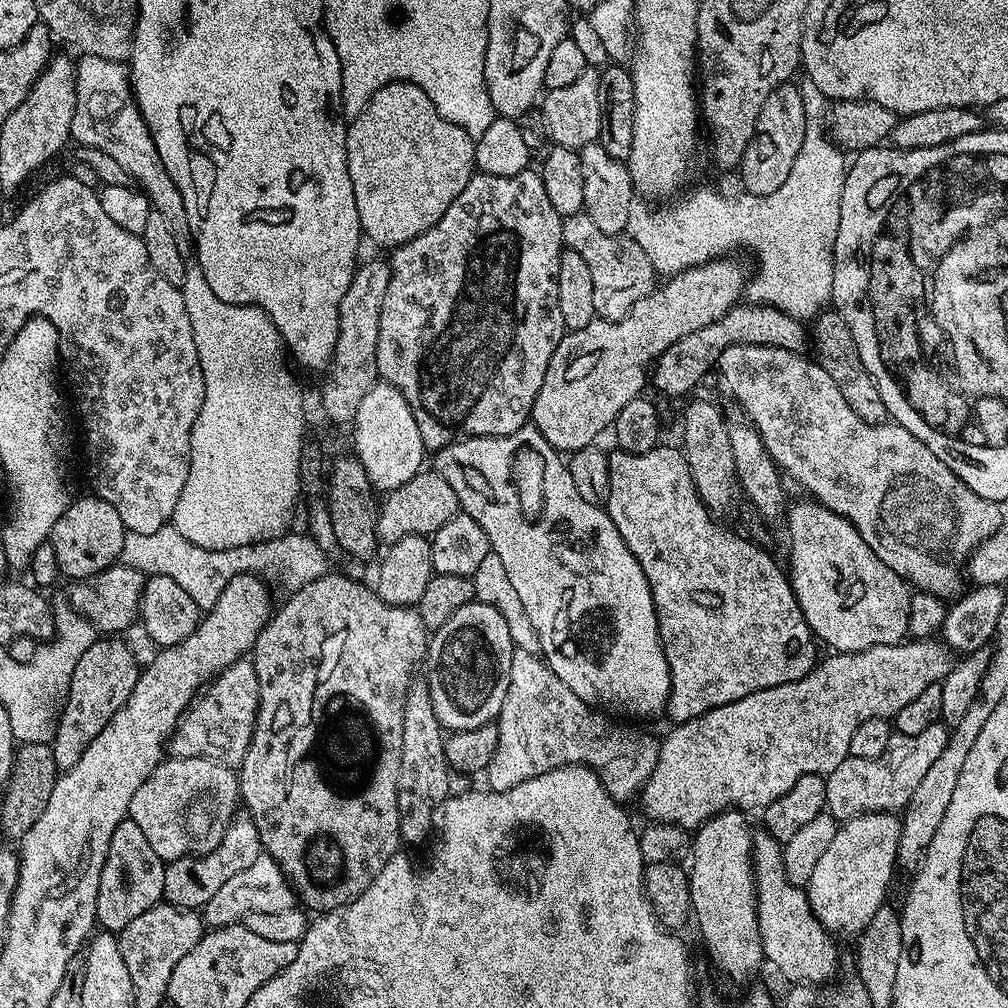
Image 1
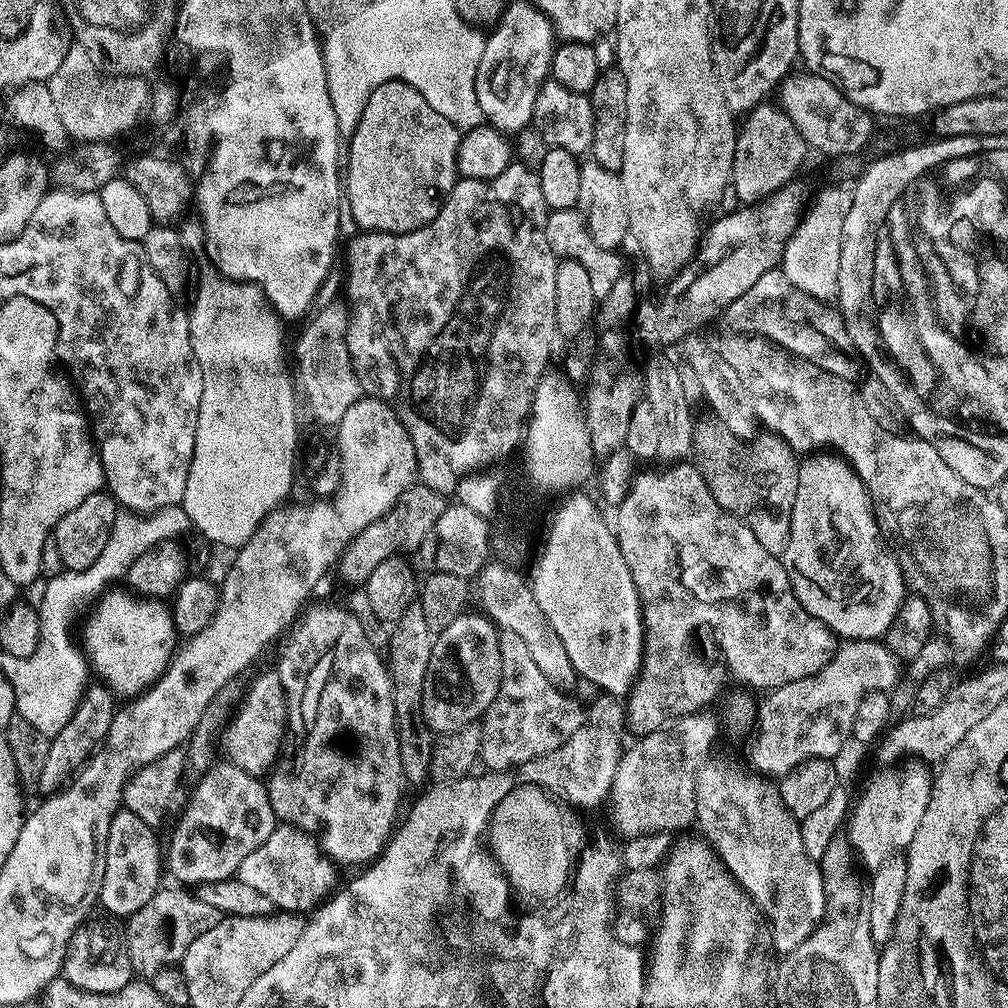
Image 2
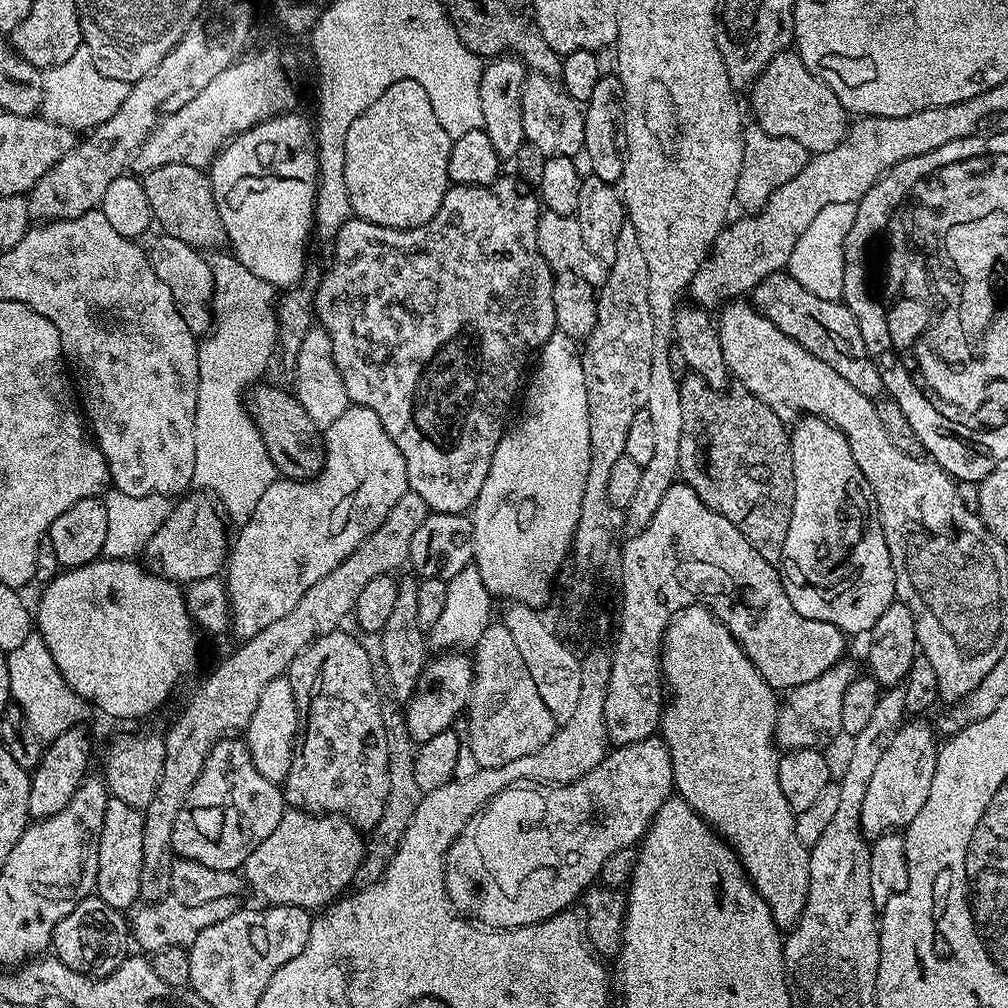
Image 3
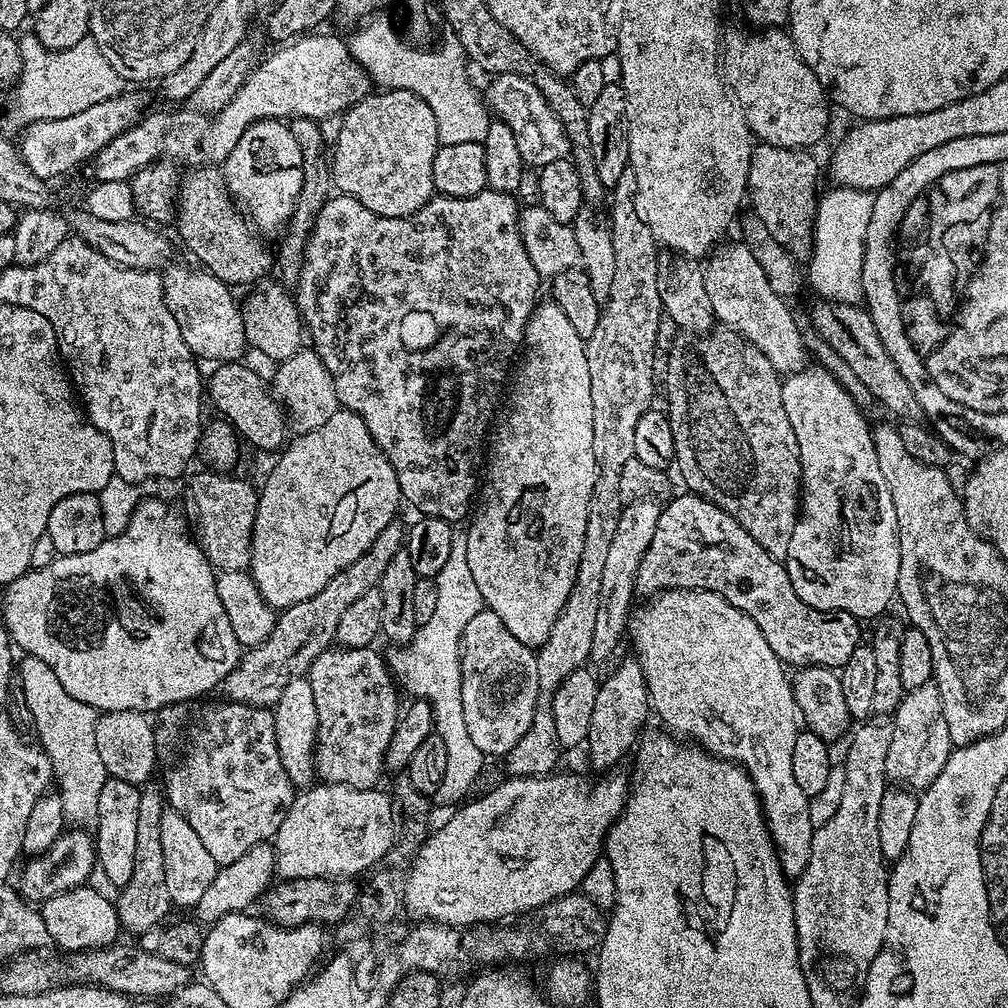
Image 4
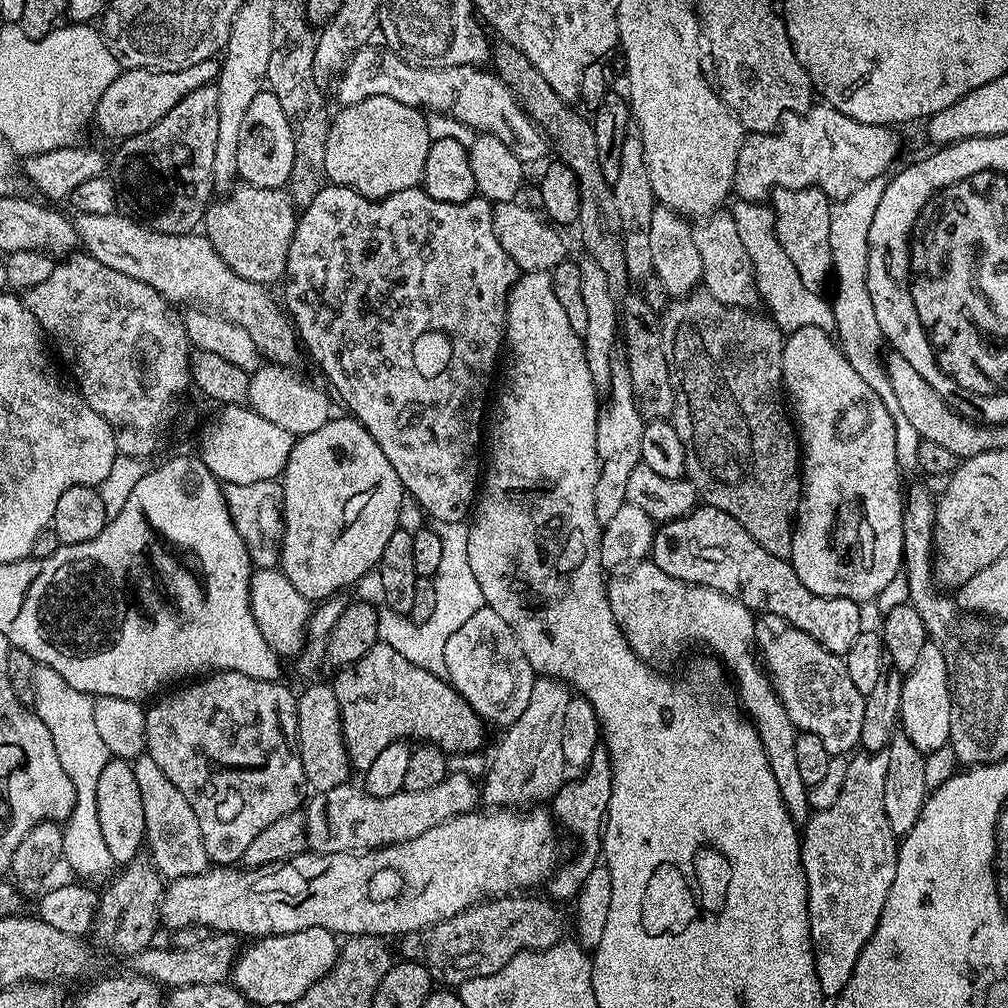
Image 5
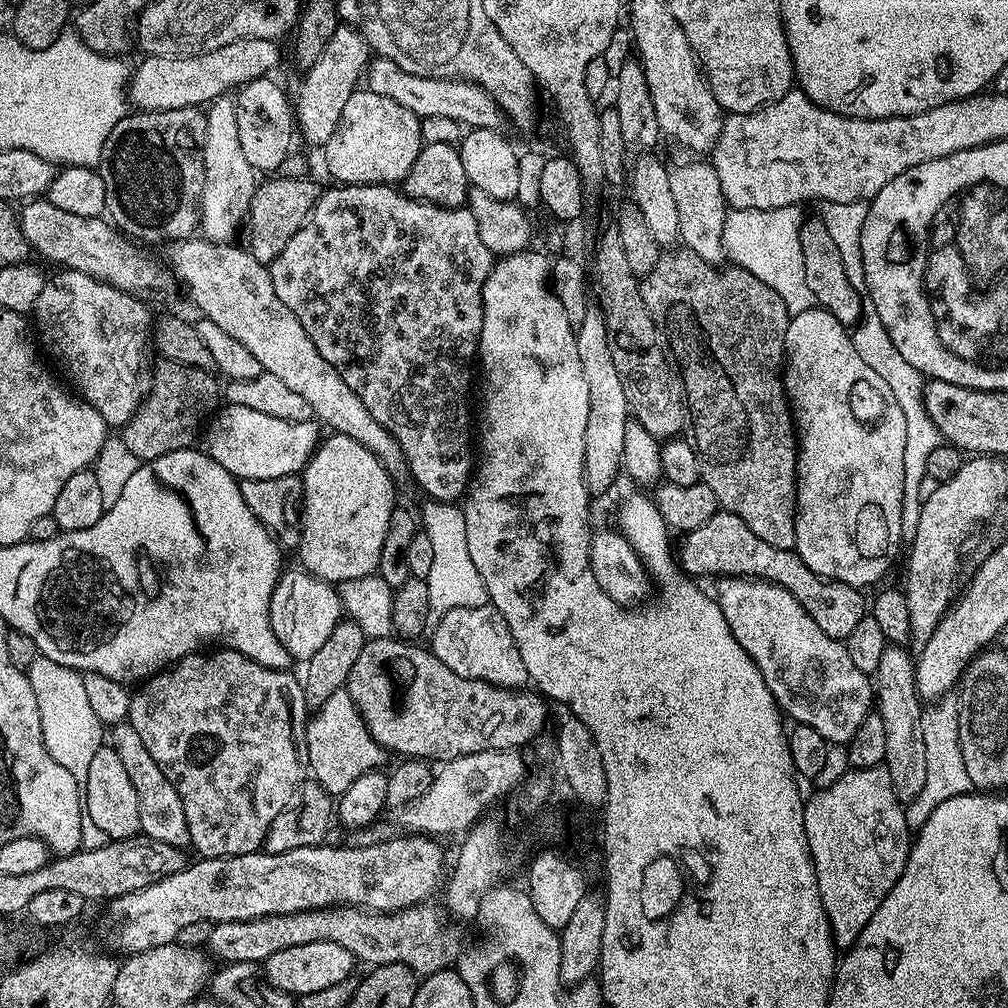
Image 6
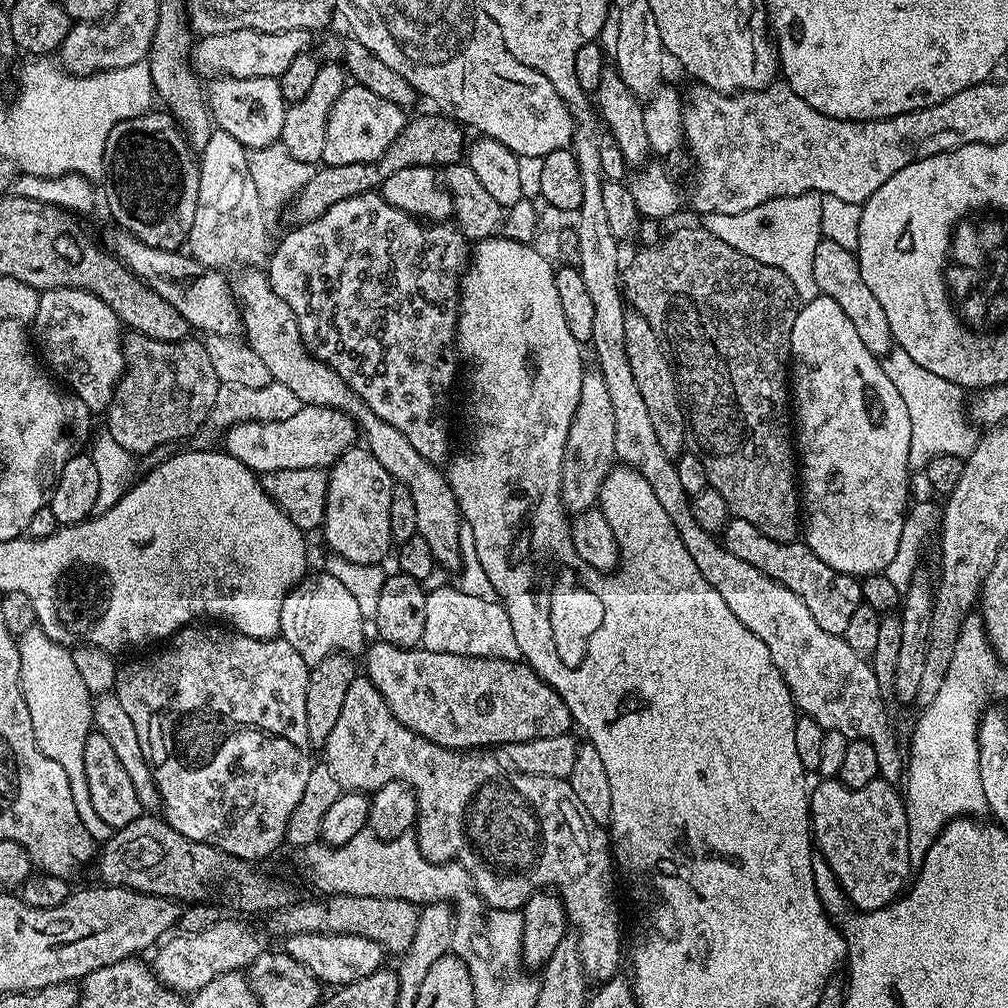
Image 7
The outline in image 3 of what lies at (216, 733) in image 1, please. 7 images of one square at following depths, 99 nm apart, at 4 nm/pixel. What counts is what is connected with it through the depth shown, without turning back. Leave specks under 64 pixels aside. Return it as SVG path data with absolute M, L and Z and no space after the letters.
M287 675L274 678L262 690L257 709L246 727L246 743L254 766L264 778L270 778L270 782L278 785L283 785L292 769L294 745L297 743L298 729L302 724L302 712L301 709L300 712L296 709L296 700L298 694L292 689Z

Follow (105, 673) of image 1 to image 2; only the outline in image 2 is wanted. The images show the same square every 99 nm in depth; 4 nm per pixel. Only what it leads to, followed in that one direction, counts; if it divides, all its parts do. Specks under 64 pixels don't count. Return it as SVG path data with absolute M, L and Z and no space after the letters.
M93 682L84 688L72 717L66 722L66 726L62 726L62 730L58 730L58 734L50 739L49 754L38 783L39 790L44 791L44 794L59 792L92 759L108 737L110 722L116 715L117 707L117 701L103 684Z

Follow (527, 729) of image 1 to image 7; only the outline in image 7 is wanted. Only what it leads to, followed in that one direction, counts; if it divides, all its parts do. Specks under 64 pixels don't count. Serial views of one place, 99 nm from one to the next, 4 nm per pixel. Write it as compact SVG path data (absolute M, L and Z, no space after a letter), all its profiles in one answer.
M459 586L453 588L436 588L428 592L426 598L426 630L424 631L423 648L431 652L441 652L442 654L462 654L463 656L473 656L474 658L498 658L499 660L520 660L521 655L518 650L518 642L514 642L514 626L510 626L510 614L506 614L503 604L492 601L484 602L481 598L476 598L468 593L464 593Z

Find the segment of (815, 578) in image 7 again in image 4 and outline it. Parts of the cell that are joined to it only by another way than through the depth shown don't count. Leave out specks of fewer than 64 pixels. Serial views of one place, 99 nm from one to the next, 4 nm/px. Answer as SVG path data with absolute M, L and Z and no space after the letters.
M683 494L684 496L673 495L671 499L660 509L660 517L658 518L658 526L654 530L654 538L650 542L650 546L646 550L646 554L642 558L642 562L638 566L638 574L636 575L637 593L644 598L651 598L659 593L667 592L674 588L687 588L689 590L703 590L706 592L717 592L722 598L726 598L726 602L730 602L739 612L745 612L750 618L754 618L754 622L758 622L758 630L762 630L762 634L766 634L766 642L770 644L770 650L774 650L774 654L786 666L796 664L797 669L807 668L830 668L839 670L844 667L846 658L850 658L850 654L854 654L854 650L862 642L860 636L861 621L855 616L846 614L845 612L823 612L817 608L806 606L806 602L802 602L802 598L798 598L798 594L794 594L794 586L790 582L790 574L785 570L781 561L770 558L770 554L766 554L766 550L762 550L762 546L758 546L758 542L754 542L754 538L750 538L750 534L746 534L746 530L742 530L742 526L734 518L730 518L730 514L726 514L718 506L714 506L708 500L703 500L695 494Z

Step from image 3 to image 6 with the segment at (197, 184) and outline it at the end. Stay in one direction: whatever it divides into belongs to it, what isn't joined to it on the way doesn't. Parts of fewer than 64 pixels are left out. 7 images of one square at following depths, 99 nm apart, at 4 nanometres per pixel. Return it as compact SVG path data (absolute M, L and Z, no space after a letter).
M285 174L277 175L259 185L250 202L248 218L242 225L242 240L246 245L248 253L258 262L266 266L271 265L282 250L286 250L286 242L298 234L298 230L308 221L312 214L312 208L320 198L322 191L321 185L318 186L314 181L308 180L304 176L290 176Z

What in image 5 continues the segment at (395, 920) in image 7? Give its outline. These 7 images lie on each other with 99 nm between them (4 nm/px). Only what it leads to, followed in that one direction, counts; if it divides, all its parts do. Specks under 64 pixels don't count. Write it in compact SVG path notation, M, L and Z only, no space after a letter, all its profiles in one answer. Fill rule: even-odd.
M509 894L499 898L489 898L479 904L473 904L472 907L468 908L465 912L459 912L454 918L446 918L446 922L438 922L434 926L423 928L421 932L407 932L399 941L401 952L399 955L405 960L413 960L422 966L426 966L426 970L432 975L433 981L440 986L459 986L466 983L467 980L482 978L490 974L498 974L498 970L502 970L502 966L506 966L506 962L510 962L514 959L519 952L530 952L542 948L549 948L558 943L559 940L565 939L564 912L560 909L563 907L561 907L559 903L553 902L551 899L543 898L544 900L539 900L538 897L532 895L536 894ZM217 932L205 935L200 944L190 950L178 950L171 946L156 947L149 946L136 953L134 957L135 975L147 976L148 979L155 980L165 989L171 990L194 986L195 984L219 984L227 981L232 975L236 958L242 951L242 940L234 932Z

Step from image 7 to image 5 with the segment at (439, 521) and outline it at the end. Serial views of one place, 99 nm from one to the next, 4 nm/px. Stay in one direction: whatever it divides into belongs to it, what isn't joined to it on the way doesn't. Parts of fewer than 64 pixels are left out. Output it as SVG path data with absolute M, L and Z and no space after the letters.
M119 211L108 214L79 213L75 217L76 234L83 251L93 256L102 266L110 266L110 270L118 270L118 274L126 274L130 278L138 278L138 282L146 282L146 286L154 286L158 294L162 294L165 300L173 305L188 304L184 306L199 306L204 310L211 310L219 314L225 320L234 322L254 338L254 346L258 346L261 357L273 364L285 366L295 365L295 360L302 356L302 348L298 343L298 334L291 321L286 317L285 311L279 303L272 301L272 296L267 287L254 282L246 282L246 278L238 278L226 262L214 250L207 236L203 234L189 234L175 236L174 234L162 234L158 230L150 230L145 224L139 224Z

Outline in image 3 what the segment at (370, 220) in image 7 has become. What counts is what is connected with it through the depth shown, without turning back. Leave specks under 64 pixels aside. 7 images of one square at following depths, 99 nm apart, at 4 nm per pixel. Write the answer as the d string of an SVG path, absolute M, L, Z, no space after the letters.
M507 174L501 175L496 183L491 186L481 186L479 184L457 184L449 187L448 193L442 198L442 206L438 206L438 214L434 214L434 218L430 218L430 222L426 222L417 228L391 228L390 226L378 226L374 222L366 222L351 218L338 230L336 239L330 244L332 250L332 265L327 266L326 271L320 279L315 294L314 316L318 321L319 327L325 328L330 338L330 346L332 347L332 357L336 363L338 374L342 374L342 382L346 386L346 394L349 401L353 405L361 408L369 408L374 410L374 414L378 414L378 418L382 422L382 426L386 430L386 434L390 434L390 438L394 442L394 446L398 446L398 450L402 450L402 458L406 458L406 474L408 475L408 487L414 494L418 494L418 498L422 498L422 502L426 502L429 510L434 512L445 512L446 514L464 514L471 509L476 503L478 494L482 490L482 482L486 482L486 474L490 474L490 466L494 458L494 450L498 446L498 442L504 437L506 431L506 423L504 419L508 416L508 411L512 408L512 399L517 399L518 389L522 384L522 377L525 375L526 369L529 367L528 355L535 353L545 342L557 331L556 319L554 318L554 290L552 289L553 271L552 267L546 262L546 258L542 258L542 254L538 250L538 218L542 211L541 201L538 199L537 193L524 180L515 180Z

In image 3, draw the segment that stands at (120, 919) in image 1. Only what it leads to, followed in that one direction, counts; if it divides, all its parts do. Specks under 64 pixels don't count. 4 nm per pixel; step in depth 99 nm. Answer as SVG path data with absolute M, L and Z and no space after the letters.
M115 798L109 799L106 818L102 818L102 838L98 842L98 878L94 892L111 908L127 910L140 900L143 820L141 809Z

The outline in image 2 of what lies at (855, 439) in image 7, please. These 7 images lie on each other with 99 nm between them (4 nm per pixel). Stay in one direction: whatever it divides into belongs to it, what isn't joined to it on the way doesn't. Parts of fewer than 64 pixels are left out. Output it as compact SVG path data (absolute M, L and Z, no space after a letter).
M808 460L799 465L798 490L790 514L790 534L782 563L792 593L815 620L837 637L849 640L880 640L906 595L904 576L896 557L886 547L872 513L872 501L856 472L843 463Z

